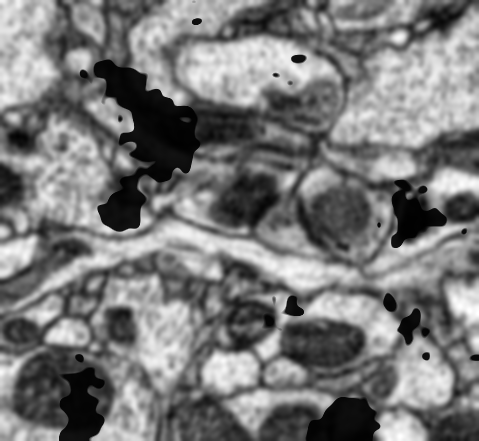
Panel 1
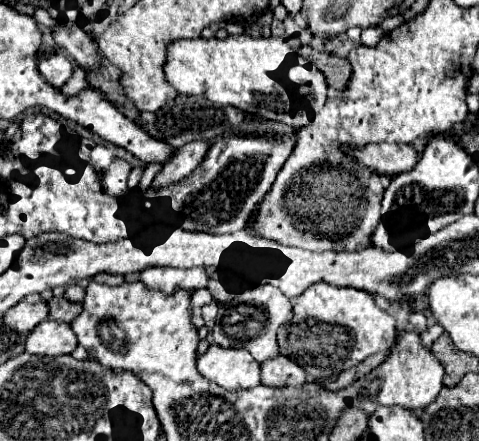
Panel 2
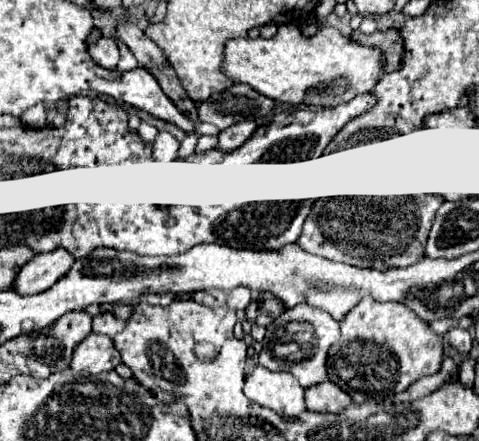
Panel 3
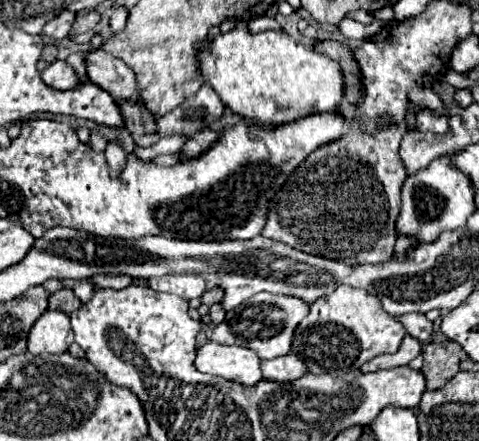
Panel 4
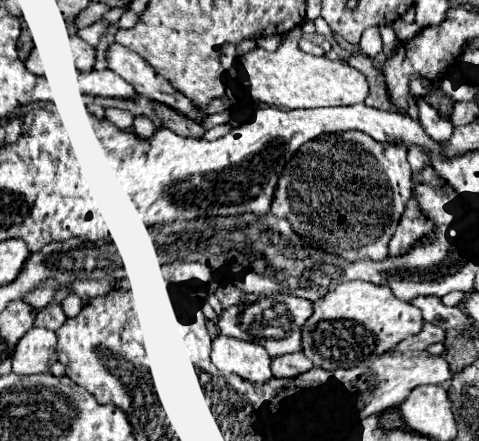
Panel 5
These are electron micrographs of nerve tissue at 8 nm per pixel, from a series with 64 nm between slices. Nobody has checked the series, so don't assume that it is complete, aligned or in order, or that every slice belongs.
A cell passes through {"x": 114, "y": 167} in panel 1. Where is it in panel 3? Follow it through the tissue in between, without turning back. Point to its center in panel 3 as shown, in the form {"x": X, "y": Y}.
{"x": 148, "y": 133}

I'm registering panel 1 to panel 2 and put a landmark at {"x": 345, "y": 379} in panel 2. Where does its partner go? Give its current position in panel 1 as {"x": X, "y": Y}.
{"x": 351, "y": 378}

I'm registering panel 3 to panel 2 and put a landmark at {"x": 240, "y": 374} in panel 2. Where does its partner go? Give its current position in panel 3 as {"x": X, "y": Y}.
{"x": 285, "y": 401}

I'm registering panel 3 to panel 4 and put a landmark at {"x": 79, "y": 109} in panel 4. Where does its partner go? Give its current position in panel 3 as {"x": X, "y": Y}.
{"x": 128, "y": 88}

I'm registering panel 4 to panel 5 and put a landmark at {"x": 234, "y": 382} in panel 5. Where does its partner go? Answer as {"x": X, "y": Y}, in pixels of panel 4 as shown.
{"x": 217, "y": 384}

